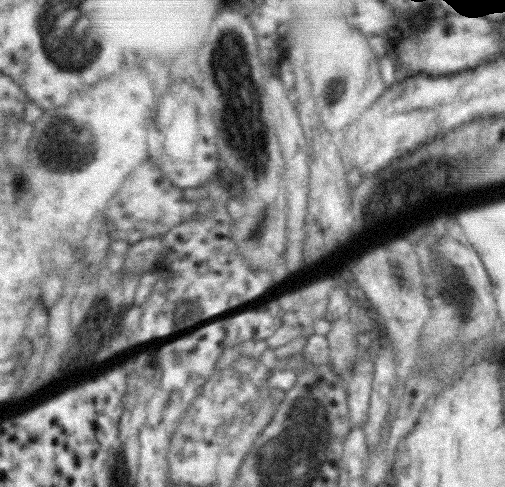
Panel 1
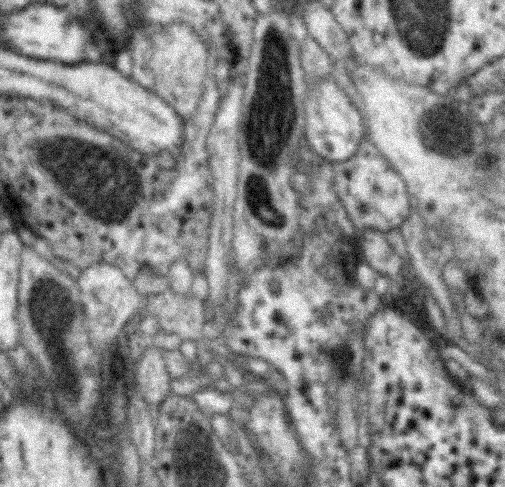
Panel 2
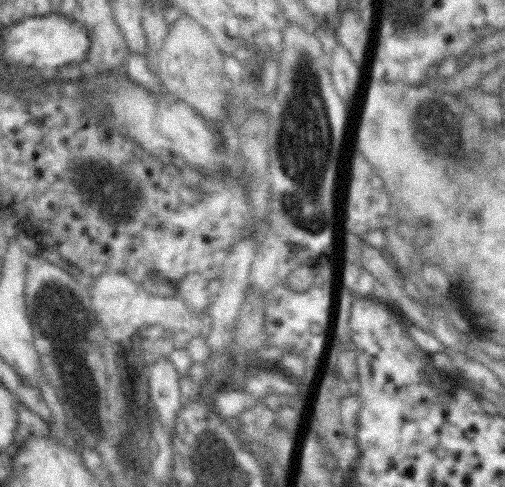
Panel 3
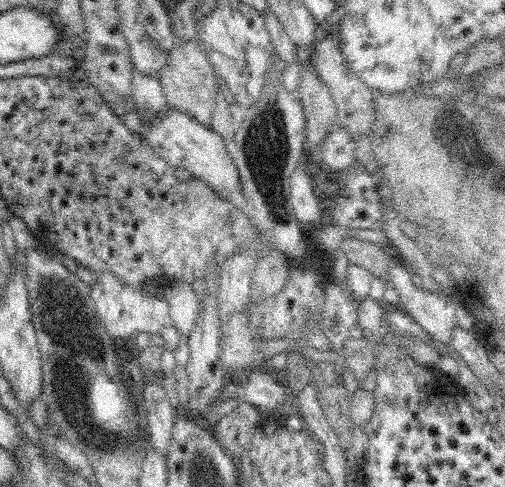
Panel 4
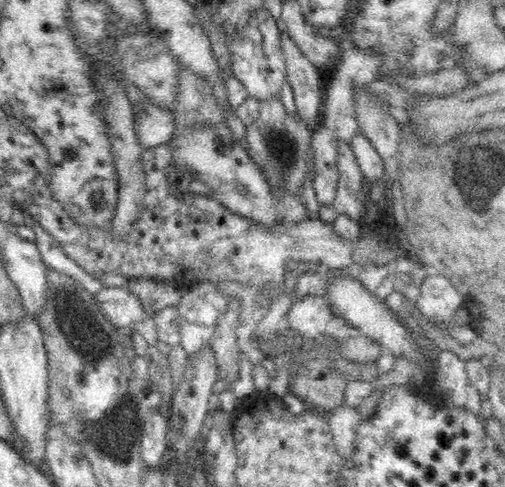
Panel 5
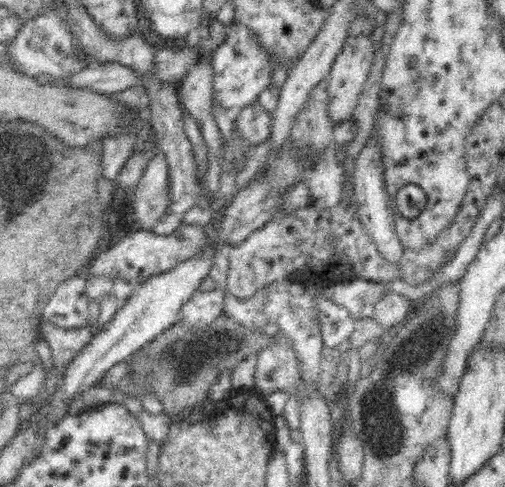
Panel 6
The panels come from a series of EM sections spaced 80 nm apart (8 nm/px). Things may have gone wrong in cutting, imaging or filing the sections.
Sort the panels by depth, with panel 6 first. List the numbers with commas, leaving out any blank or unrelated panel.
6, 5, 4, 3, 2, 1

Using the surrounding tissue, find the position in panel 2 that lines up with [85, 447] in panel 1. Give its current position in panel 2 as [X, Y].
[413, 468]

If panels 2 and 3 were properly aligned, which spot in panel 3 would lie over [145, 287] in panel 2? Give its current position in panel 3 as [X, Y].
[154, 290]

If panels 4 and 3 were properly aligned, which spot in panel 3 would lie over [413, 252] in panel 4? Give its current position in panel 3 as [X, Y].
[402, 252]

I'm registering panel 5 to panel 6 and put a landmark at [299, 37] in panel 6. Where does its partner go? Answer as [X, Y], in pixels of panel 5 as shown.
[215, 33]

